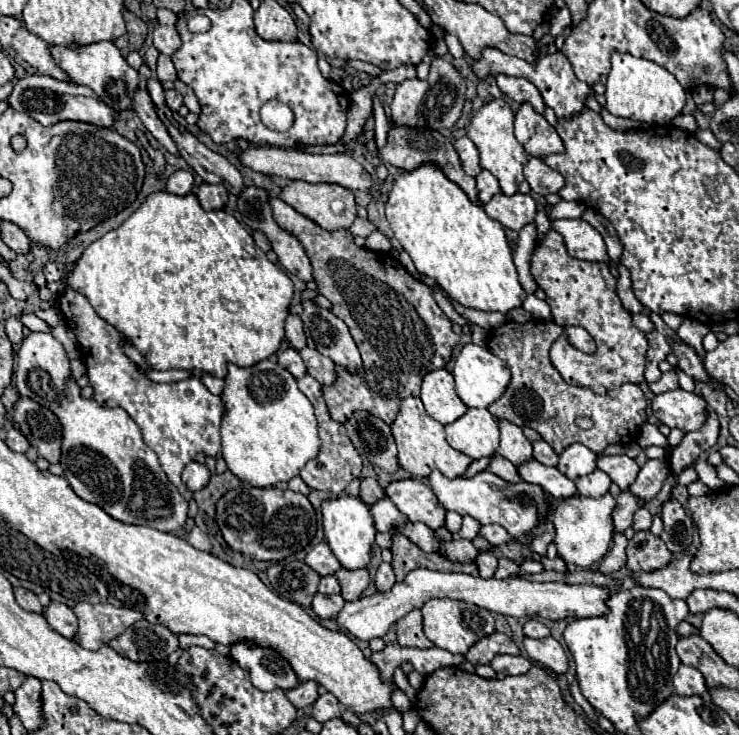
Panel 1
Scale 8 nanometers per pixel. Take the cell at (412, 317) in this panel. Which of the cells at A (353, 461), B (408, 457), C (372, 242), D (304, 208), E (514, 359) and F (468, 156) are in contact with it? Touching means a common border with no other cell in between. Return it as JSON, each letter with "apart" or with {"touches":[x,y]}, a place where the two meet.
{"A":{"touches":[327,407]},"B":{"touches":[399,406]},"C":{"touches":[376,250]},"D":{"touches":[310,218]},"E":"apart","F":"apart"}

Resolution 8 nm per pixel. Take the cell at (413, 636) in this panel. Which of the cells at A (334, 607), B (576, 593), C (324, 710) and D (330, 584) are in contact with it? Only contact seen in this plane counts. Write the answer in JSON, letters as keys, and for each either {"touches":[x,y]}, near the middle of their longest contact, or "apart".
{"A":"apart","B":{"touches":[406,613]},"C":"apart","D":"apart"}

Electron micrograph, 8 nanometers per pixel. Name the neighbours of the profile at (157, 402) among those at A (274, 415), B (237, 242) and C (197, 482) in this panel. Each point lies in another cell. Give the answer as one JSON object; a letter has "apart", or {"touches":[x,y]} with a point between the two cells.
{"A":{"touches":[220,425]},"B":{"touches":[97,312]},"C":{"touches":[182,479]}}

